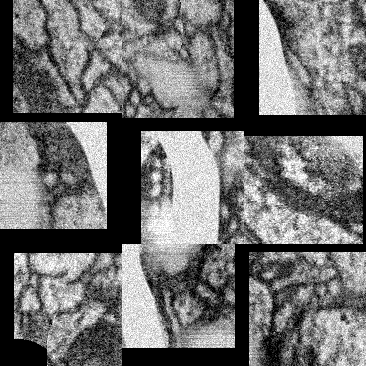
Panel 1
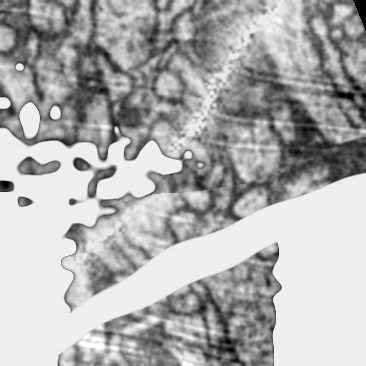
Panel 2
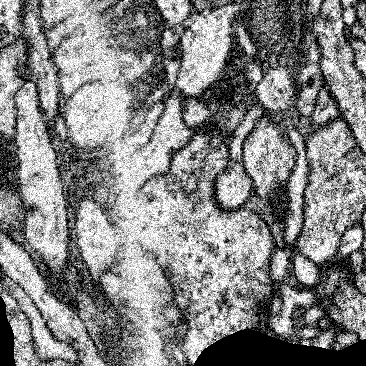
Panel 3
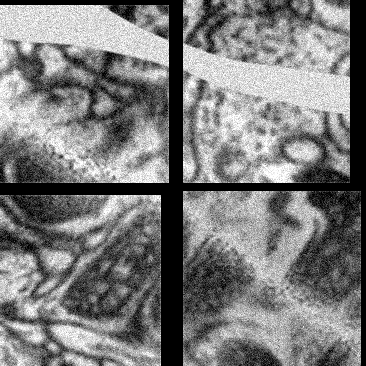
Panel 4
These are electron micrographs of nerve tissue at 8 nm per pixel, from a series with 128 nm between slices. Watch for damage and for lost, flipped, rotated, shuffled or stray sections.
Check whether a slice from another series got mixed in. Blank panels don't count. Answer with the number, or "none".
4

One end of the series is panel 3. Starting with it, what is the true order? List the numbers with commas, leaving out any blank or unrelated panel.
3, 2, 1

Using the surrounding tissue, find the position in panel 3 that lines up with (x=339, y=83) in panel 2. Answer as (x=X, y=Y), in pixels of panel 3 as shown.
(x=355, y=74)

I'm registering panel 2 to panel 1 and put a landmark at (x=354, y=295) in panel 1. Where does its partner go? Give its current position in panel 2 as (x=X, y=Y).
(x=257, y=165)

